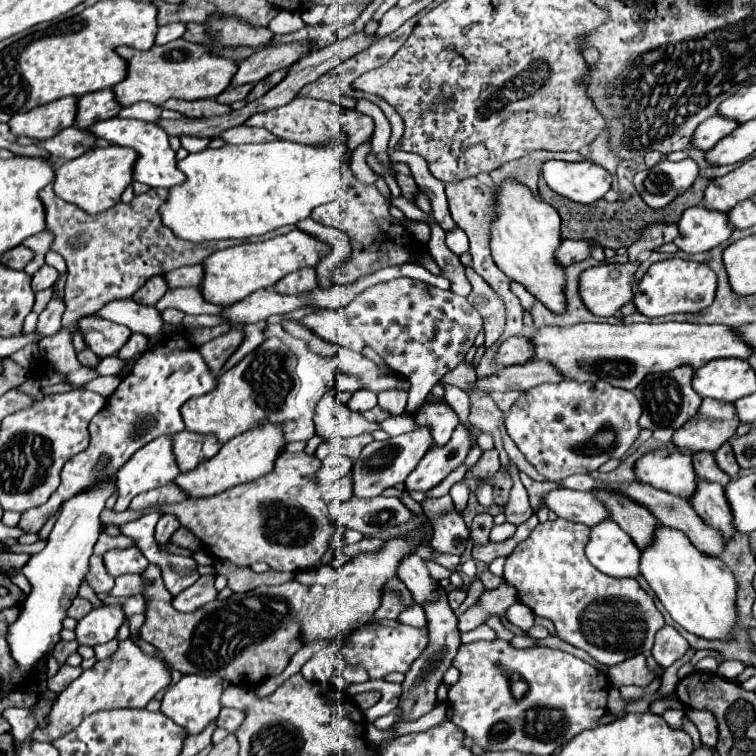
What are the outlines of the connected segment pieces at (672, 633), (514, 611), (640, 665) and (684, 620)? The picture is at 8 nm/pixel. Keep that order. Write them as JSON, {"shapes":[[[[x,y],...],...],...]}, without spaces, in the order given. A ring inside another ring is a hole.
{"shapes":[[[[665,625],[663,629],[657,631],[655,645],[653,645],[653,657],[663,669],[667,669],[677,659],[681,659],[687,653],[687,649],[689,649],[689,643],[677,633],[675,627]]],[[[515,603],[513,607],[509,607],[507,609],[507,613],[505,613],[505,617],[507,617],[507,621],[511,623],[511,625],[515,625],[515,627],[519,627],[521,631],[527,631],[527,629],[531,629],[533,627],[533,613],[531,613],[531,609],[527,607],[527,605],[523,605],[523,603]]],[[[635,655],[635,657],[611,667],[611,675],[609,675],[609,681],[613,687],[621,687],[621,685],[647,687],[653,679],[655,679],[655,675],[647,669],[643,655]]],[[[669,527],[657,529],[653,543],[641,553],[641,575],[655,591],[663,607],[669,611],[675,623],[685,631],[703,637],[725,641],[733,637],[737,625],[737,583],[731,569],[715,559],[701,555],[681,531],[669,531]]]]}

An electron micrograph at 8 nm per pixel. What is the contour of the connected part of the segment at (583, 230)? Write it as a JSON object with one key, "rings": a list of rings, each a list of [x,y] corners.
{"rings":[[[539,179],[539,199],[553,205],[559,215],[561,215],[561,237],[563,239],[599,239],[599,243],[603,247],[611,247],[611,249],[619,249],[619,247],[631,247],[633,241],[637,241],[639,231],[643,227],[649,227],[651,223],[677,223],[683,215],[685,209],[701,205],[703,201],[703,193],[707,189],[707,179],[697,179],[689,191],[685,191],[683,195],[679,195],[673,203],[669,203],[663,209],[651,209],[643,199],[639,199],[639,195],[629,197],[627,201],[615,201],[615,203],[607,203],[605,199],[599,199],[591,205],[579,205],[575,201],[569,201],[557,193],[553,193],[543,179]]]}

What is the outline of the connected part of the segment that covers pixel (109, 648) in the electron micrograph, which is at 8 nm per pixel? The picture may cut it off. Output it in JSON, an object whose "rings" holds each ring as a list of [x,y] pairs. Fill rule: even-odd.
{"rings":[[[113,639],[113,641],[105,643],[105,645],[97,645],[97,647],[93,647],[93,649],[95,649],[95,659],[97,659],[97,661],[101,661],[101,659],[111,657],[111,655],[117,651],[117,645],[119,645],[119,641],[117,641],[117,639]]]}

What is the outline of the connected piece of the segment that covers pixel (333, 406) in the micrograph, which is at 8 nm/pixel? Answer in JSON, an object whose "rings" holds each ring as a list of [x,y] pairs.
{"rings":[[[333,389],[325,393],[325,397],[317,403],[313,421],[315,421],[315,433],[321,439],[355,437],[381,429],[379,423],[371,423],[361,413],[353,413],[349,411],[347,405],[337,403]]]}

